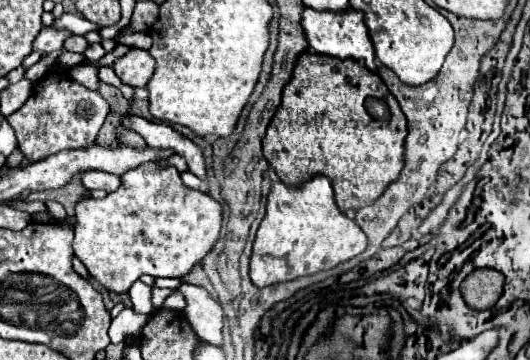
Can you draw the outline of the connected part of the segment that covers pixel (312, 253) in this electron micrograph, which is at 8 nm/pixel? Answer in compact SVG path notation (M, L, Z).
M316 174L300 186L286 186L282 180L274 180L266 202L266 216L252 246L250 280L254 286L270 286L318 270L330 270L358 256L364 248L366 234L336 206L334 190L326 176Z

